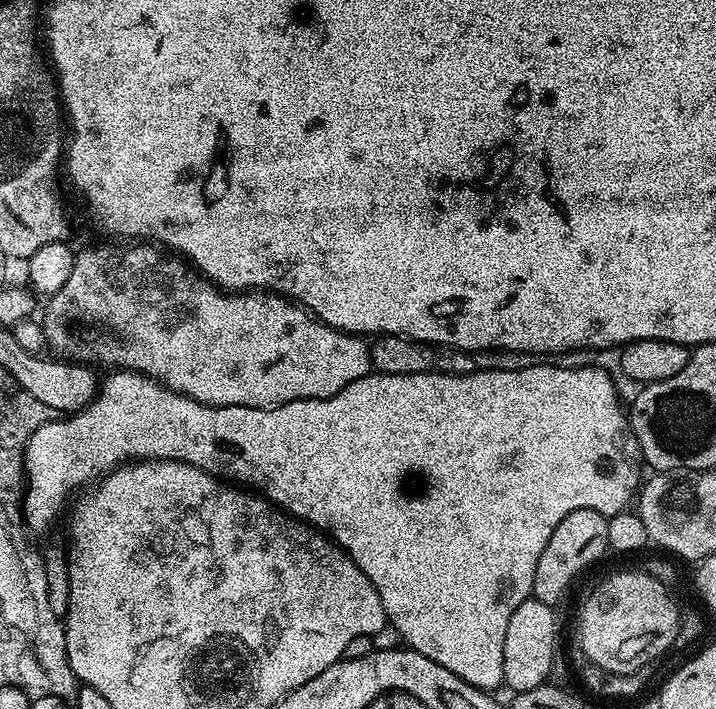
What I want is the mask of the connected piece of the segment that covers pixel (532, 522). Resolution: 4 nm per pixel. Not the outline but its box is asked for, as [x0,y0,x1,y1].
[22,362,642,690]

